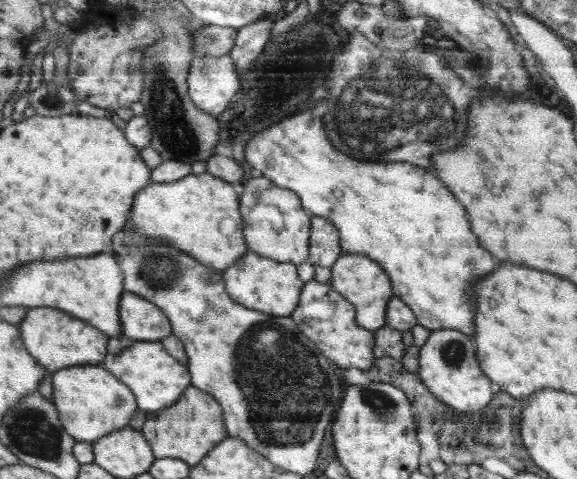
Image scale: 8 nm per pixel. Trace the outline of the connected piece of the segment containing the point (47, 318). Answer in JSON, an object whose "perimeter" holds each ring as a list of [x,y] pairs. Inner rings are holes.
{"perimeter":[[[34,308],[20,326],[30,354],[34,354],[54,374],[75,365],[96,364],[106,354],[108,336],[64,310]]]}

